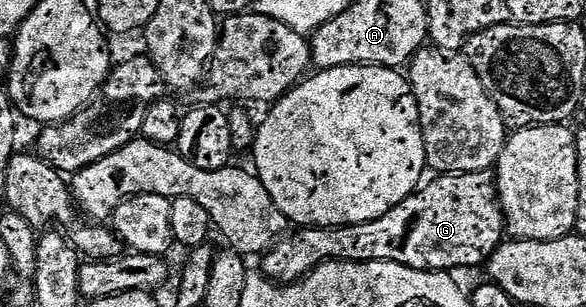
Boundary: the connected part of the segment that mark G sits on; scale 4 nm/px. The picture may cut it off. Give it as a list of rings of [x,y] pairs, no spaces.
[[[440,174],[432,179],[421,192],[409,195],[388,214],[372,222],[360,226],[299,228],[288,238],[280,237],[262,255],[262,277],[276,284],[290,284],[306,278],[323,262],[392,262],[405,268],[436,272],[455,272],[458,266],[482,267],[505,238],[505,223],[495,199],[492,175]]]

